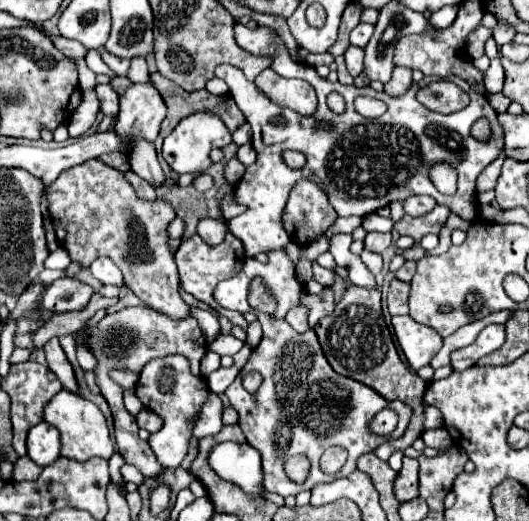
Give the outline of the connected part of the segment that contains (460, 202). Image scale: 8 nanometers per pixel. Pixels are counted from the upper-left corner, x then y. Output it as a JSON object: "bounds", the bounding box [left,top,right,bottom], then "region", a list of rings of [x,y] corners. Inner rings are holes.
{"bounds":[215,23,503,257],"region":[[[236,23],[234,37],[236,43],[246,51],[256,55],[271,55],[273,57],[271,67],[277,75],[305,79],[317,91],[317,99],[319,99],[315,119],[301,117],[293,109],[281,107],[269,101],[267,95],[255,87],[253,81],[247,81],[241,69],[233,65],[219,65],[215,69],[215,77],[223,79],[229,85],[231,97],[235,99],[237,107],[243,111],[245,119],[251,123],[251,129],[253,129],[251,145],[257,151],[257,161],[245,169],[245,175],[241,177],[235,189],[237,201],[247,205],[247,211],[229,221],[229,231],[237,239],[241,239],[247,257],[283,249],[289,243],[289,235],[285,233],[281,223],[281,211],[285,209],[287,197],[299,179],[311,179],[311,181],[315,179],[315,183],[329,197],[329,203],[333,205],[339,217],[349,217],[349,215],[365,217],[393,201],[403,201],[411,195],[429,195],[437,203],[447,205],[459,217],[469,221],[477,219],[479,205],[475,195],[475,179],[503,151],[503,131],[501,131],[501,125],[497,123],[497,113],[489,105],[487,97],[471,91],[469,93],[471,103],[465,109],[457,113],[441,115],[441,113],[429,111],[425,105],[417,101],[417,91],[427,87],[431,83],[431,77],[425,77],[427,81],[413,83],[413,87],[401,97],[389,97],[387,93],[377,93],[371,87],[357,89],[353,85],[331,83],[329,79],[319,77],[311,65],[293,61],[283,41],[269,27],[249,29],[241,23]],[[331,91],[337,91],[345,97],[347,111],[343,115],[337,115],[327,107],[325,99]],[[359,95],[381,99],[387,105],[387,111],[379,119],[367,119],[359,115],[353,107],[353,99]],[[275,115],[285,115],[287,125],[281,125],[281,127],[271,125],[269,119]],[[479,117],[487,117],[493,123],[493,139],[489,143],[479,143],[469,135],[471,125]],[[321,123],[329,123],[331,129],[321,127]],[[287,147],[303,151],[307,155],[307,165],[303,169],[289,169],[279,159],[279,149],[287,149]],[[437,163],[447,163],[457,171],[457,193],[453,197],[439,193],[429,179],[429,169],[431,165],[437,165]]]}

